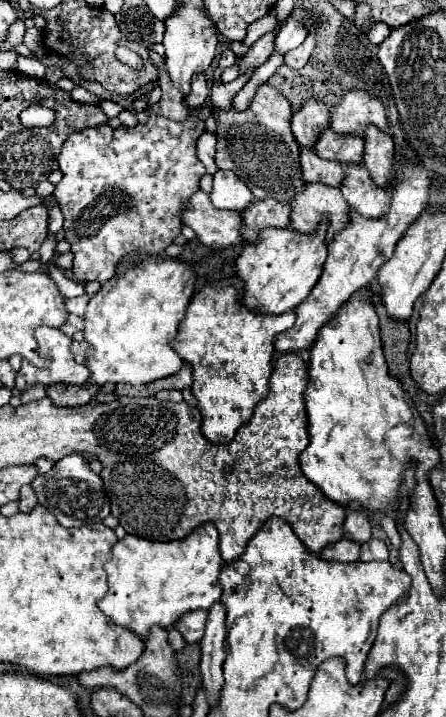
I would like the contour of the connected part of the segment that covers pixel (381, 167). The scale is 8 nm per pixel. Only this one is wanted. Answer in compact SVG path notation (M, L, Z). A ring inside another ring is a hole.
M369 126L363 134L365 140L365 158L363 166L369 170L371 178L381 188L391 188L389 176L393 176L395 168L395 146L387 132L377 130L375 126Z

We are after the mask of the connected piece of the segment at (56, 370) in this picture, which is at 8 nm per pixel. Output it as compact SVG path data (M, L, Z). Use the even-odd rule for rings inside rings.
M41 326L35 330L35 339L40 345L40 354L45 357L45 366L37 368L31 362L23 362L17 372L15 386L19 392L35 384L51 386L51 384L85 384L89 378L89 370L83 364L73 360L71 338L67 338L59 328Z

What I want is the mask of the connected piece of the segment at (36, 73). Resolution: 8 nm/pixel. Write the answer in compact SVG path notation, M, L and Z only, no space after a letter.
M19 56L17 70L25 76L31 76L31 78L43 78L43 74L45 74L45 66L39 60L25 58L25 56Z

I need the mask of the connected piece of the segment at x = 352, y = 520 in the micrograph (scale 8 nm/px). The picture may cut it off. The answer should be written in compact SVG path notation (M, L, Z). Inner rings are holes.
M349 512L343 524L343 536L357 542L365 544L371 538L371 524L365 512Z

